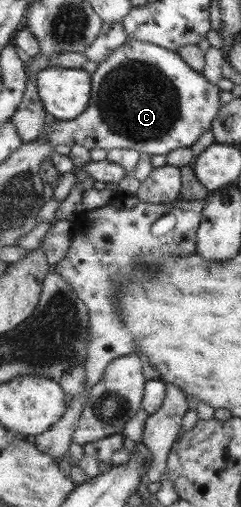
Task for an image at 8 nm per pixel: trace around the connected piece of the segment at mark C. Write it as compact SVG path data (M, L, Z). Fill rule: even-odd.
M133 39L99 63L97 71L92 74L92 91L85 113L77 119L66 122L58 120L54 125L46 127L41 140L51 142L53 149L57 145L72 148L81 144L90 150L131 148L151 156L167 155L180 148L193 147L207 129L212 129L213 121L223 106L221 89L207 79L205 74L193 69L179 52Z

